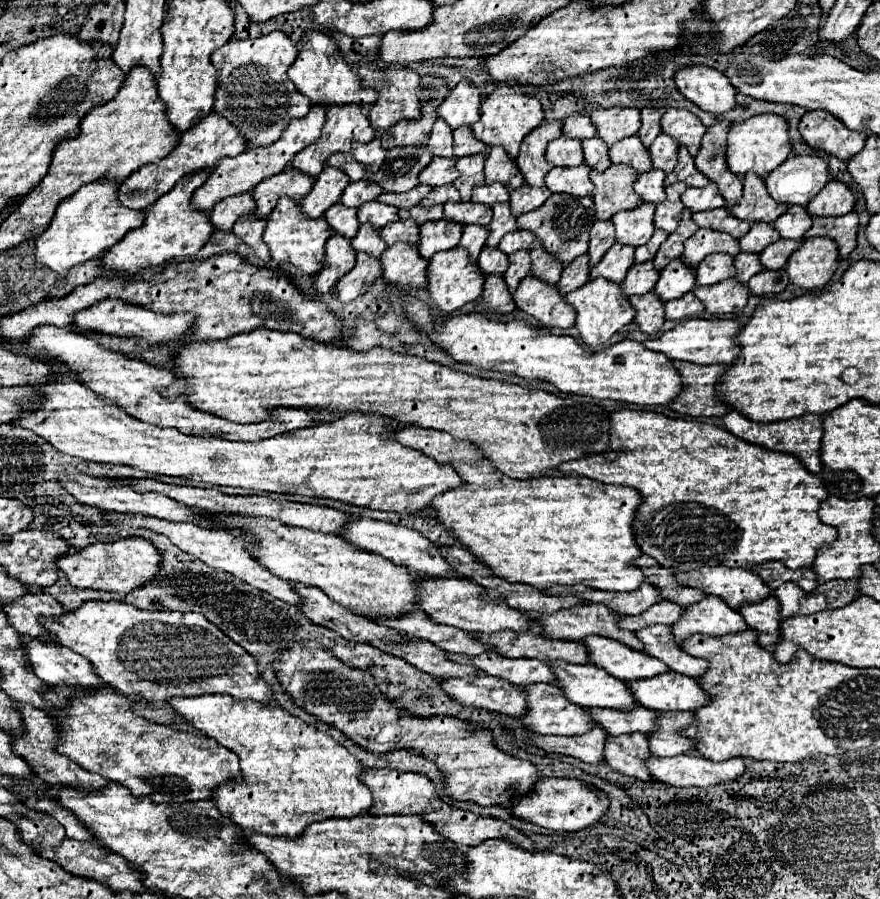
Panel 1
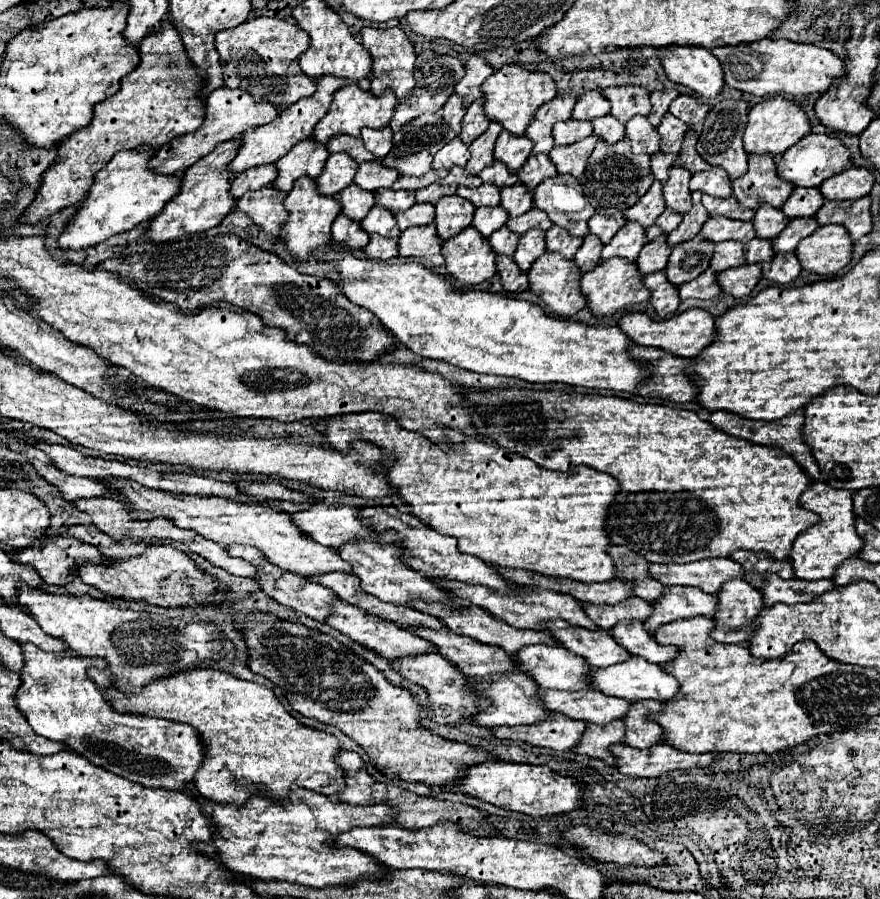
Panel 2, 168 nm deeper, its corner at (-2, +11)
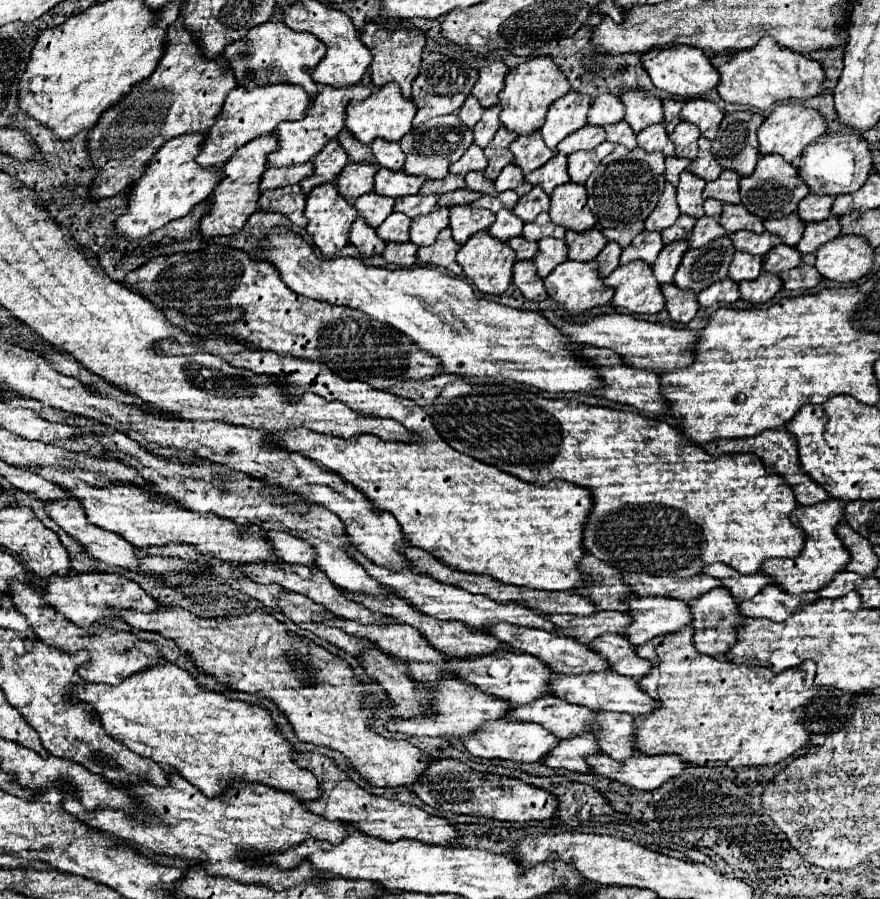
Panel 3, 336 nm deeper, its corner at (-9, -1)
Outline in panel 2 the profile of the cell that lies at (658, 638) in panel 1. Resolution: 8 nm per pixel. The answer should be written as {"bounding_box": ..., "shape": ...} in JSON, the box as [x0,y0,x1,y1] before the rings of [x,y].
{"bounding_box":[611,619,679,665],"shape":[[[639,619],[617,623],[611,629],[611,635],[631,655],[645,657],[647,661],[653,661],[657,665],[665,665],[665,663],[673,661],[679,655],[679,649],[675,645],[661,645],[661,643],[657,643],[653,633],[645,631],[645,623],[639,621]]]}

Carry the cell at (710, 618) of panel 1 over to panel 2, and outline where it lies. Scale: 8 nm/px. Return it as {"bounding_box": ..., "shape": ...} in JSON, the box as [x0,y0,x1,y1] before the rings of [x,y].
{"bounding_box":[645,587,717,633],"shape":[[[669,587],[661,599],[655,601],[653,617],[647,617],[645,629],[651,633],[659,627],[685,617],[713,617],[717,613],[717,597],[697,587]]]}

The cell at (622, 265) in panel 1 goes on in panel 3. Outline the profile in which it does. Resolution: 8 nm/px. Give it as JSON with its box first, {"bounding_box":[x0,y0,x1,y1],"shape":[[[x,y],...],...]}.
{"bounding_box":[620,231,664,263],"shape":[[[642,231],[638,233],[638,237],[624,249],[622,257],[620,257],[620,263],[630,263],[630,261],[636,261],[636,259],[642,259],[646,263],[654,263],[658,253],[662,251],[664,243],[662,243],[662,235],[658,231],[650,233],[650,231]]]}

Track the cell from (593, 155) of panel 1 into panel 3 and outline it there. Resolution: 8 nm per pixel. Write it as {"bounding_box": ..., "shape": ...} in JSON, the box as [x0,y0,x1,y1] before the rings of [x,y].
{"bounding_box":[604,121,638,149],"shape":[[[626,121],[608,125],[604,129],[606,129],[606,135],[608,135],[608,141],[610,143],[620,143],[620,145],[624,145],[628,149],[634,149],[638,145],[636,143],[636,133],[632,131],[632,127]]]}

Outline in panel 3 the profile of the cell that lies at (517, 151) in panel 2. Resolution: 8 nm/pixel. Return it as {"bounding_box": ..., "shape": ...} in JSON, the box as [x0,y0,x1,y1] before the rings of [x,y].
{"bounding_box":[510,131,556,173],"shape":[[[534,131],[530,135],[520,135],[512,145],[510,145],[512,153],[514,153],[514,163],[522,167],[524,173],[530,173],[538,167],[542,167],[546,161],[550,161],[556,151],[548,149],[544,145],[544,139],[540,135],[540,131]]]}

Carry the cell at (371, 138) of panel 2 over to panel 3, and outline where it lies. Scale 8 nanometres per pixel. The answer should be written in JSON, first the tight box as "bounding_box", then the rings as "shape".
{"bounding_box":[372,139,406,171],"shape":[[[374,139],[372,151],[374,151],[376,163],[380,167],[386,167],[386,169],[392,169],[392,171],[400,171],[404,167],[406,155],[402,153],[400,143],[388,143],[384,139]]]}

